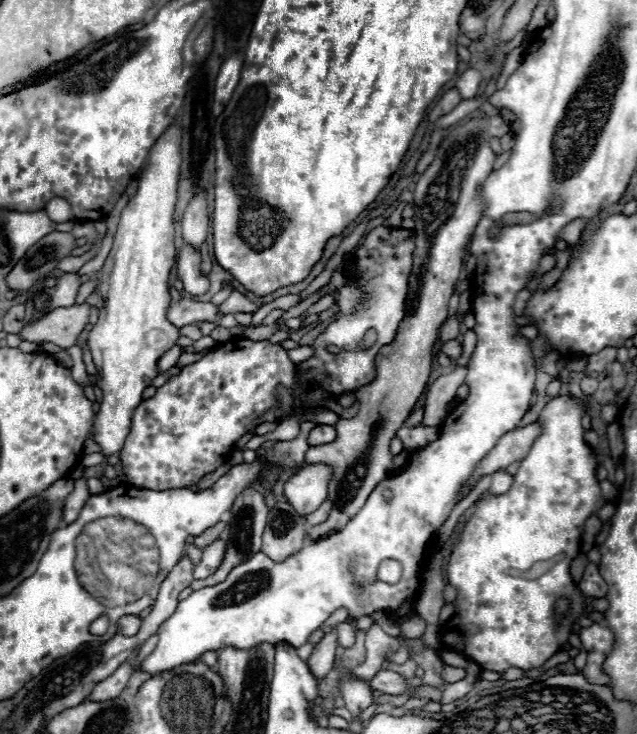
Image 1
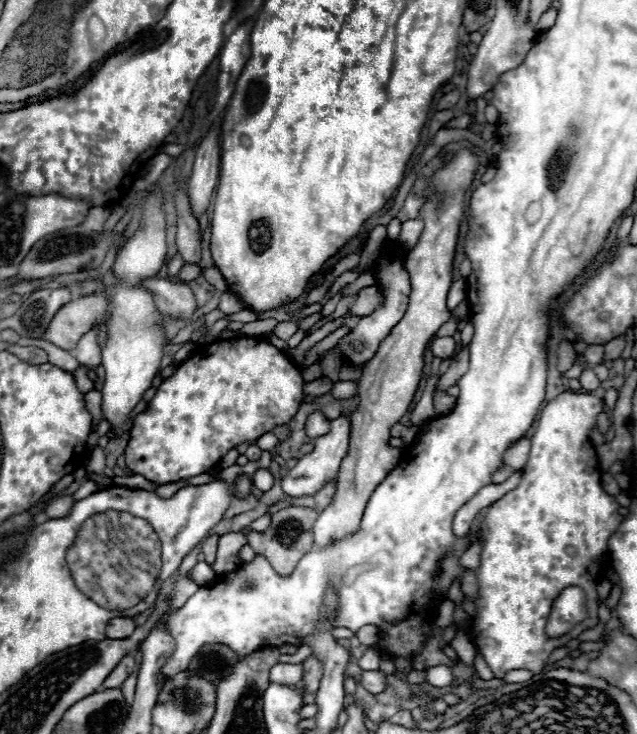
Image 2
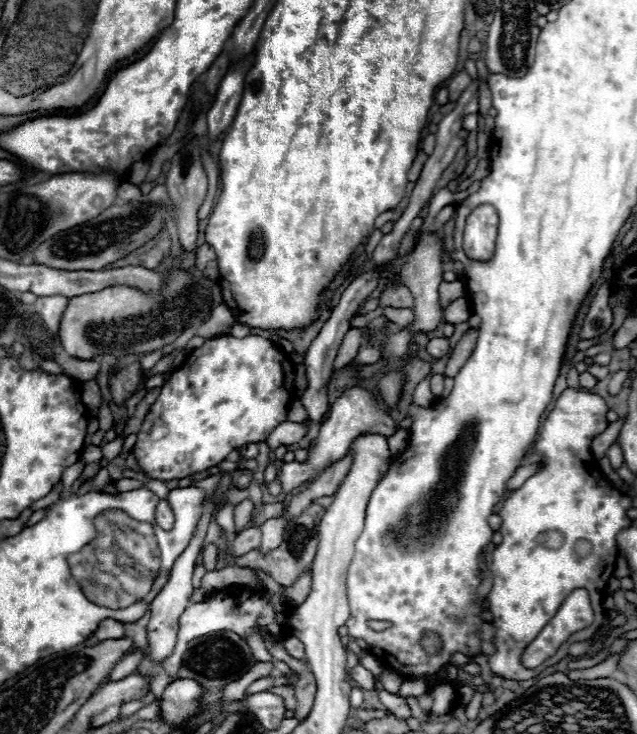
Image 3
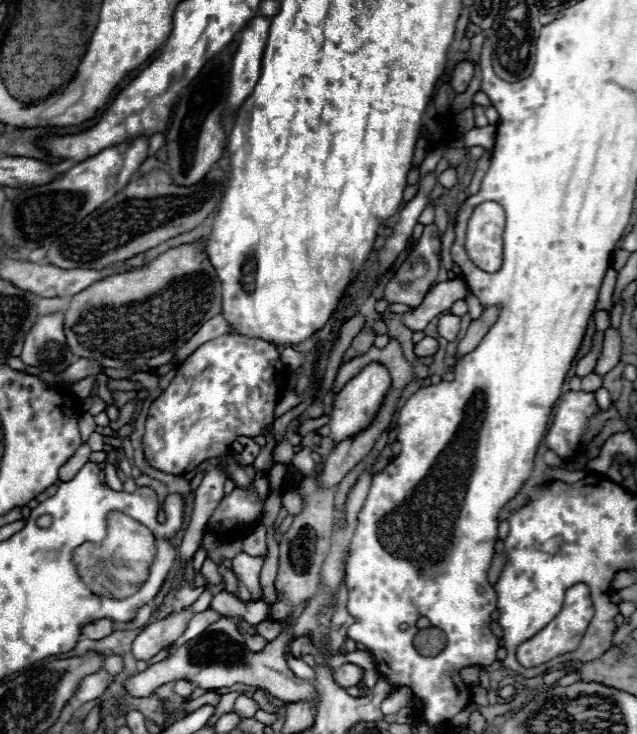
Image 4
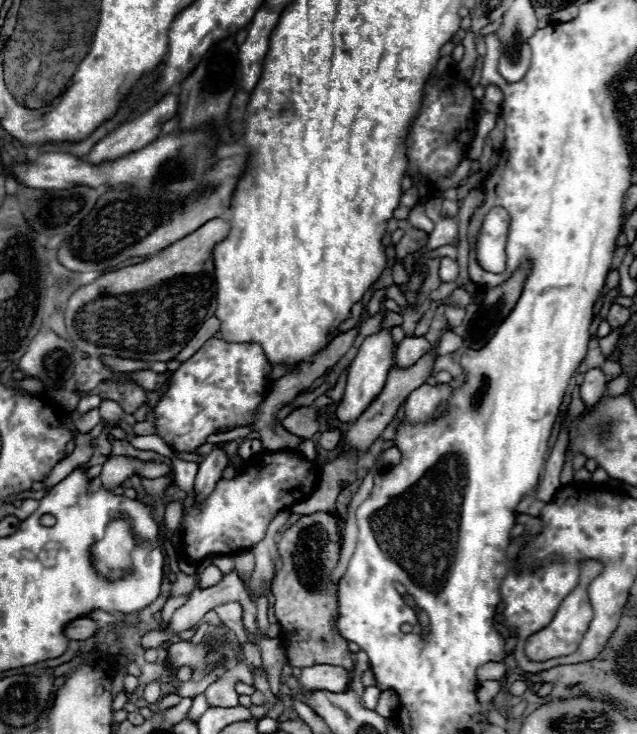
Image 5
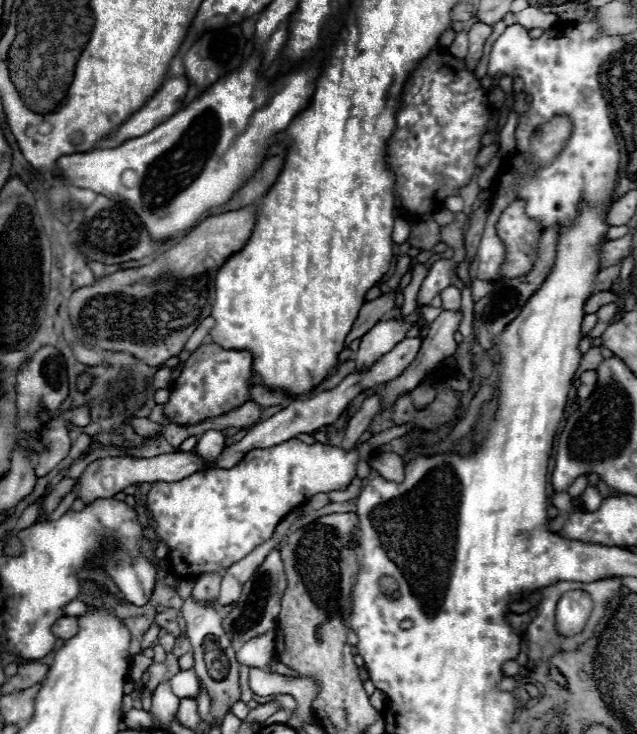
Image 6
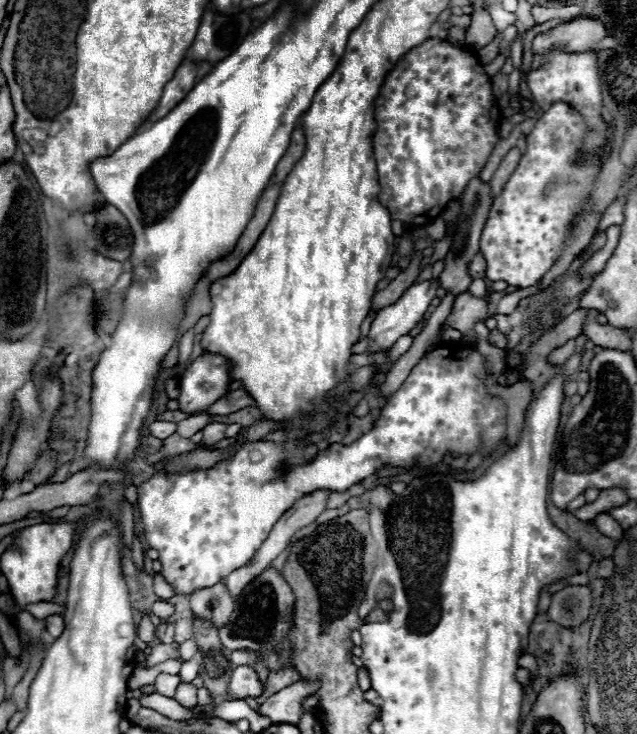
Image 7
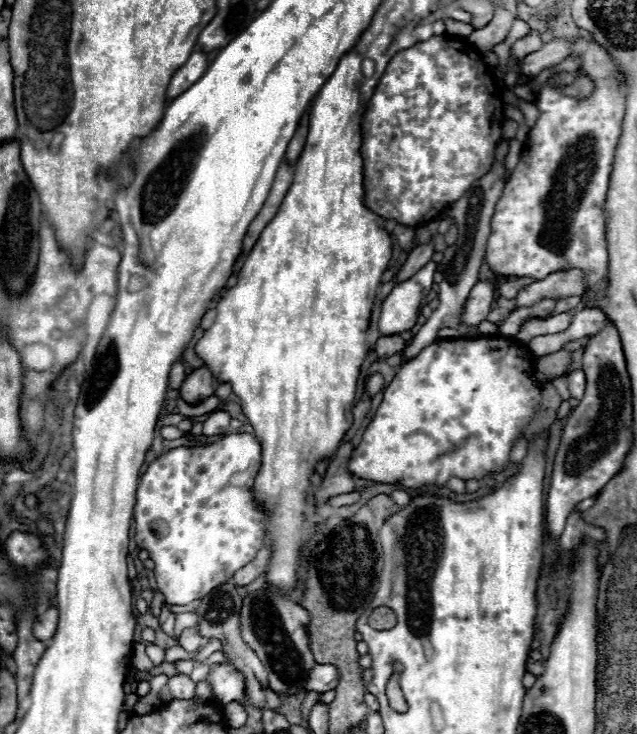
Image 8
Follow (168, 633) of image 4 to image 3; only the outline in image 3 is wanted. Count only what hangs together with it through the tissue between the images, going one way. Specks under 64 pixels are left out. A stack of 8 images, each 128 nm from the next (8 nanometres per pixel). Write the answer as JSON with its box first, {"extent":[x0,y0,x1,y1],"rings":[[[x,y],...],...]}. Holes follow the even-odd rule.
{"extent":[108,650,144,682],"rings":[[[138,650],[128,652],[128,654],[126,654],[126,656],[112,668],[108,680],[110,680],[110,682],[116,682],[116,680],[122,680],[122,678],[134,674],[136,668],[138,668],[138,664],[140,664],[140,660],[142,660],[142,656],[144,656],[144,654],[138,652]]]}

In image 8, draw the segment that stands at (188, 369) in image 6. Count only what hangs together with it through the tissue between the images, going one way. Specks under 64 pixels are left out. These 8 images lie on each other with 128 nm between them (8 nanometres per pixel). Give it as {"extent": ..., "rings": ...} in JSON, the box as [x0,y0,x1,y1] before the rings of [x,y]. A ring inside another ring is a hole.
{"extent":[180,364,220,406],"rings":[[[204,364],[204,366],[192,370],[192,372],[184,378],[184,382],[182,382],[182,386],[180,386],[180,396],[182,396],[182,400],[184,400],[186,404],[196,406],[196,404],[200,404],[202,400],[214,396],[214,392],[216,392],[218,386],[220,386],[220,380],[214,378],[214,374],[210,372],[210,368]]]}

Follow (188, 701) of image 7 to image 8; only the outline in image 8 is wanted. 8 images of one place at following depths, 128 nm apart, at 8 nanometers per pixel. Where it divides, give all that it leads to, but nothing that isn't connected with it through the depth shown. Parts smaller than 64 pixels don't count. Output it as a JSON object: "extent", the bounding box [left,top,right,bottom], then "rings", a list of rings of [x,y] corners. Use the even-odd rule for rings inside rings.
{"extent":[168,674,196,700],"rings":[[[178,674],[178,676],[168,680],[168,688],[170,688],[172,698],[176,698],[176,700],[190,700],[194,696],[196,684],[188,676]]]}

